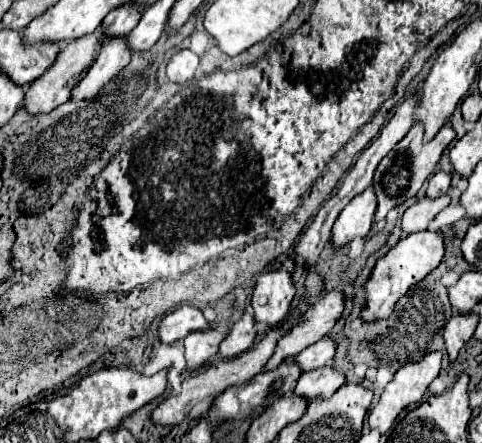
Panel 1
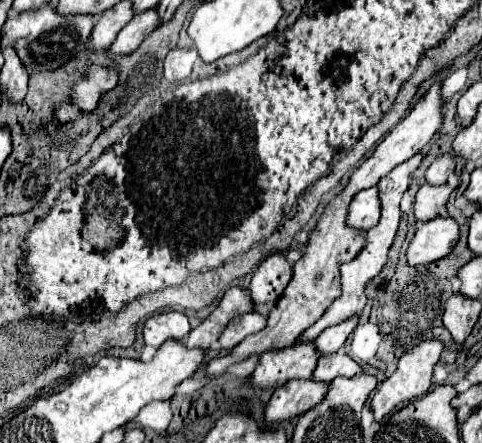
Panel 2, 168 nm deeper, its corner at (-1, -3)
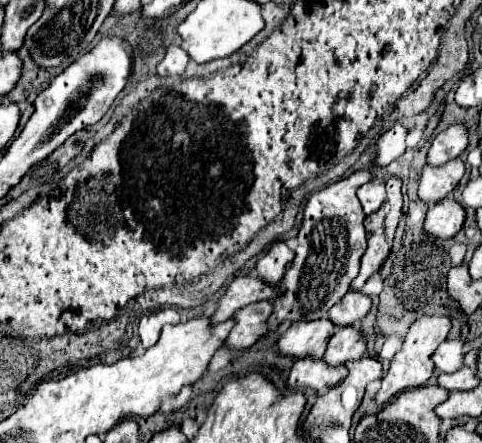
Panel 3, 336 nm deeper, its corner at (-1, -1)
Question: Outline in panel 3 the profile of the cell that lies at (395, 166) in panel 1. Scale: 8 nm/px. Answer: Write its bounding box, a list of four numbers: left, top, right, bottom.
[352,177,402,289]

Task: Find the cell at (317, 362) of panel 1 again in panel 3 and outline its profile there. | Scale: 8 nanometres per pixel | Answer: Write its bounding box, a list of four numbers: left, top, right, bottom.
[330,289,372,325]

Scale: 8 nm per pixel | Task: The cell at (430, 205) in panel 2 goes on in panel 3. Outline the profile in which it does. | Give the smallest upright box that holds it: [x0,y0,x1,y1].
[418,157,464,205]

